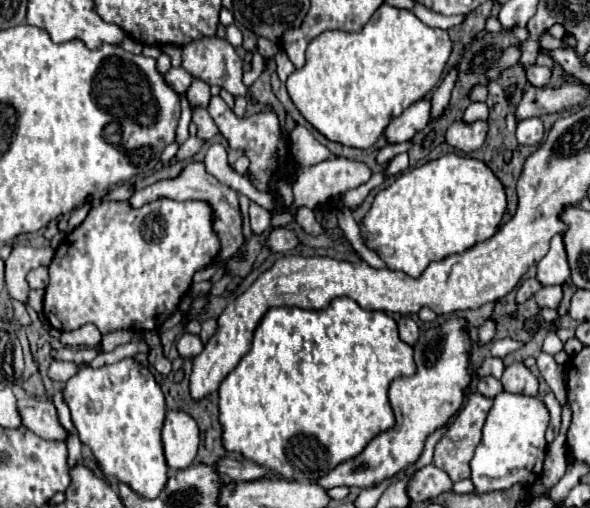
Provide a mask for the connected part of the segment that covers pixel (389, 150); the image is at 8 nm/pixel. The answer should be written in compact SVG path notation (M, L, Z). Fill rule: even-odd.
M406 141L398 144L387 144L378 152L376 161L379 164L387 163L396 155L407 152L412 147L412 145L413 143L411 141Z

